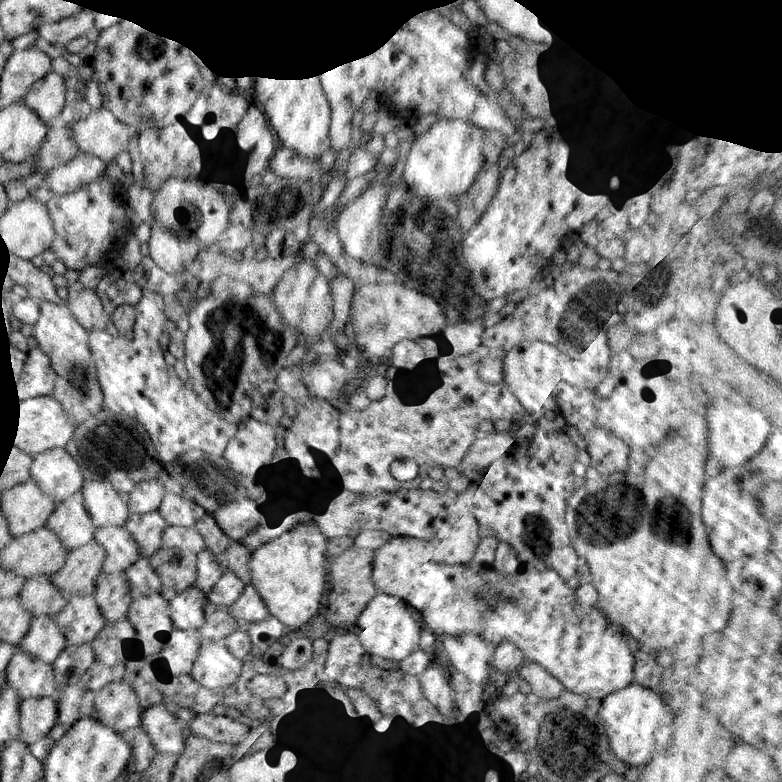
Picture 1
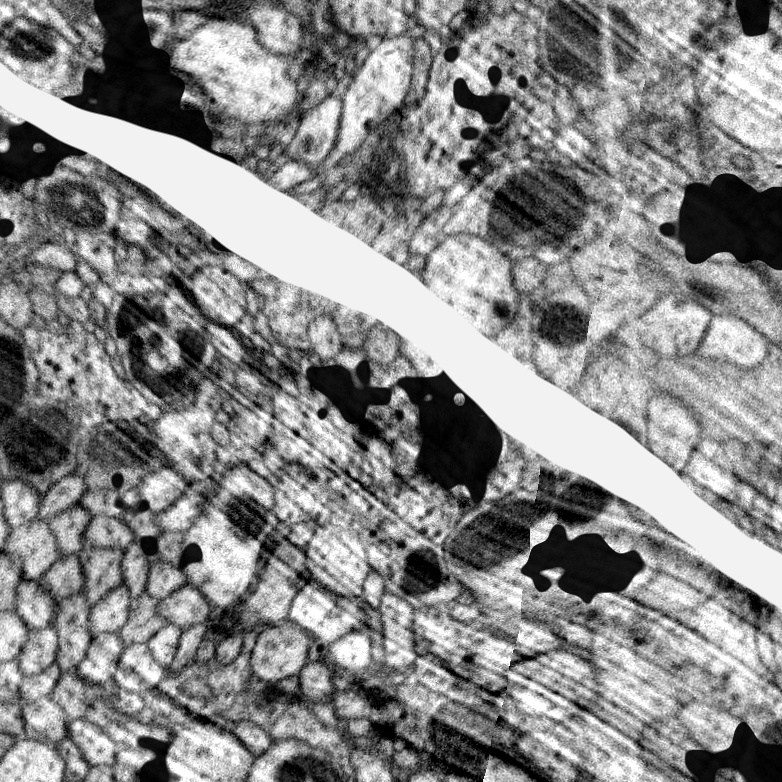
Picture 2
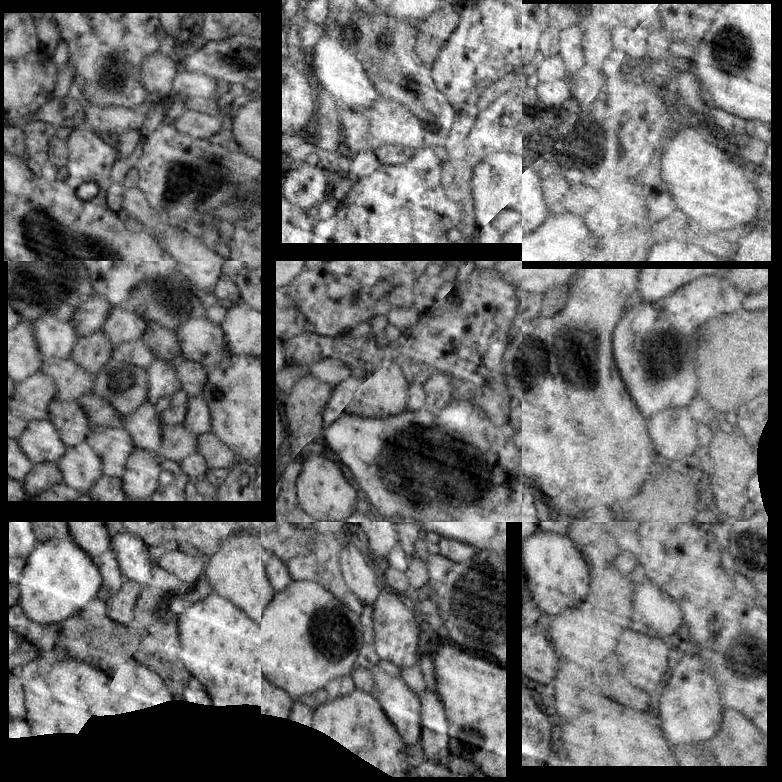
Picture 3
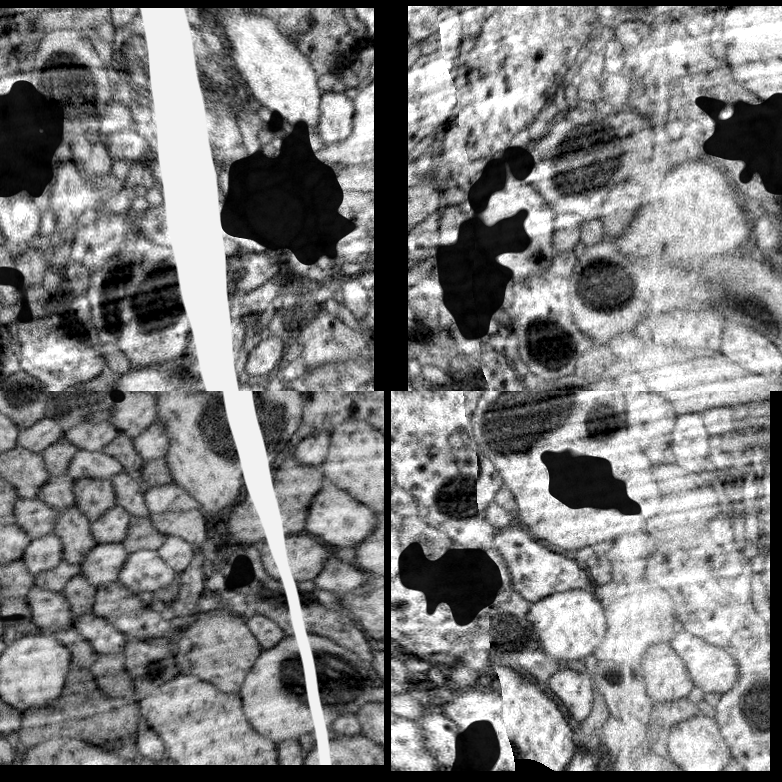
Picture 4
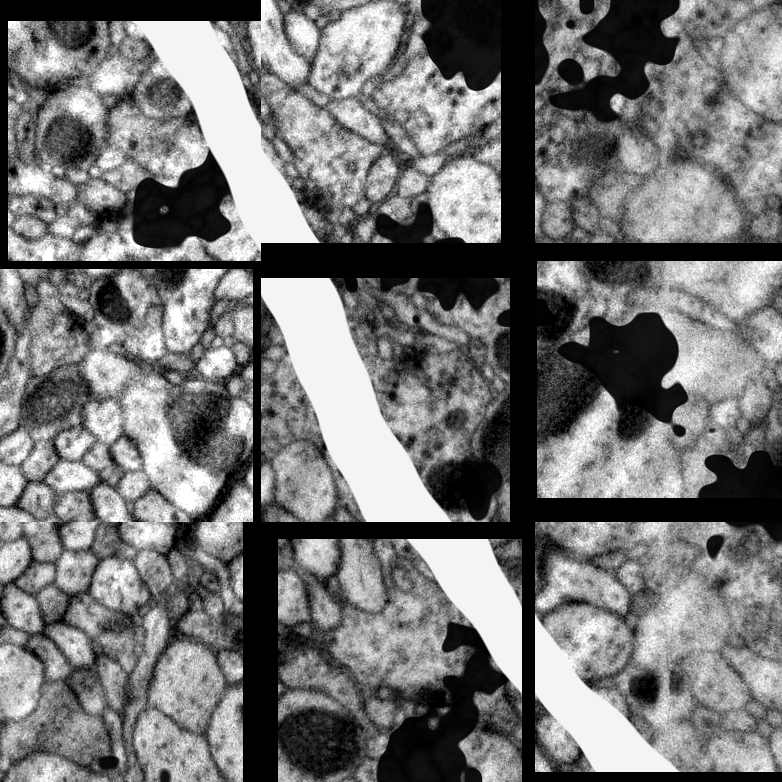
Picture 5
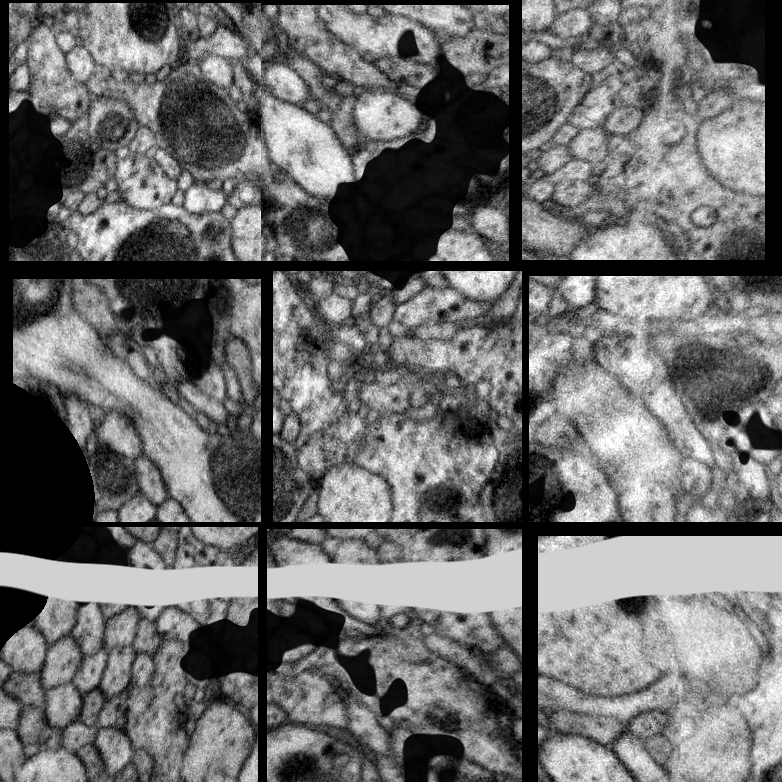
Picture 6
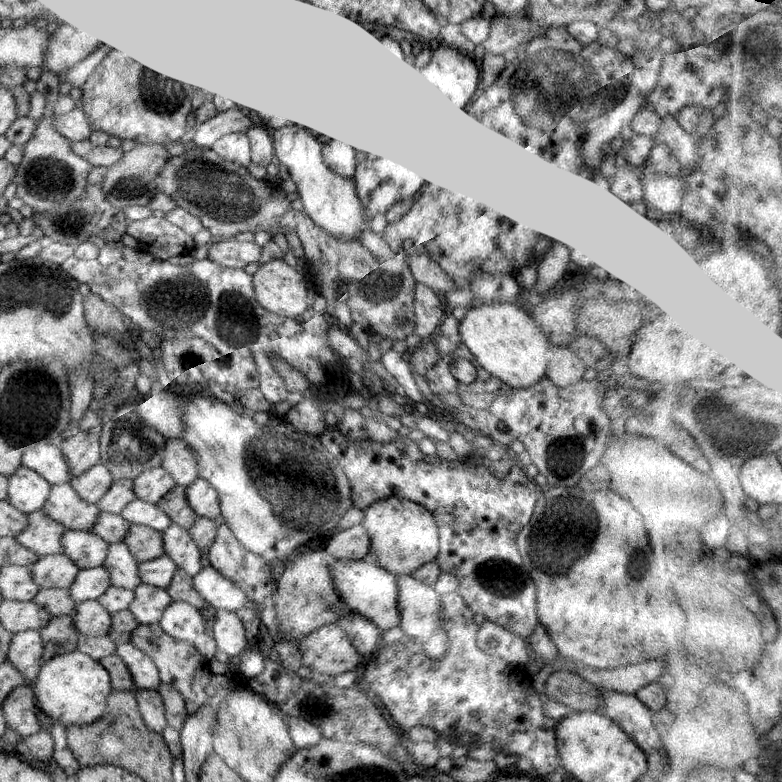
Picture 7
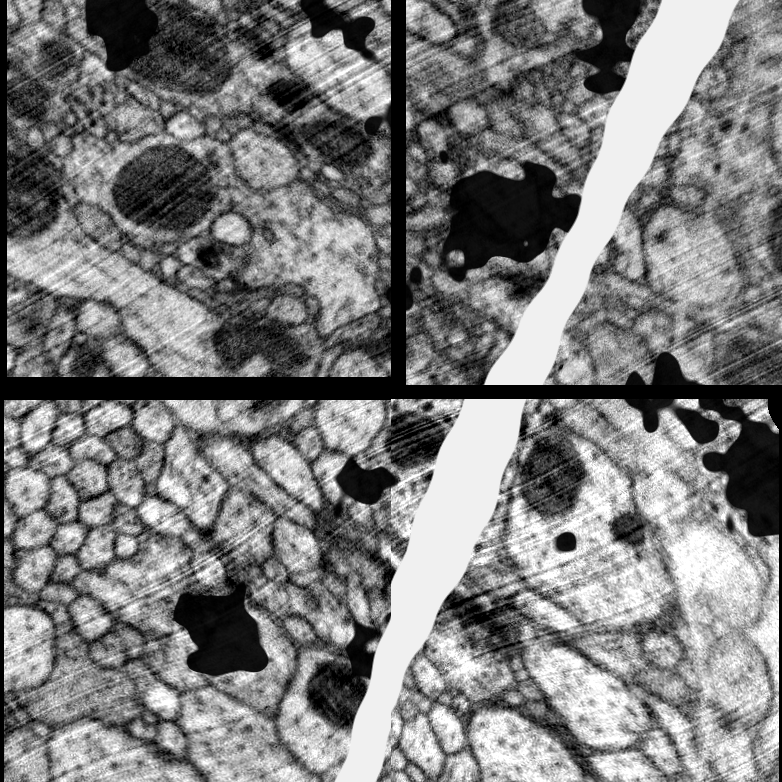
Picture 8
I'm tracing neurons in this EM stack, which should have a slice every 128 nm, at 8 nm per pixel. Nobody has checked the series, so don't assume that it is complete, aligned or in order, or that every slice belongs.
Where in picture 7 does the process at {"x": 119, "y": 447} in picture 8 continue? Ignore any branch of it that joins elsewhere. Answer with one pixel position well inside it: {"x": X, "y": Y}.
{"x": 175, "y": 505}

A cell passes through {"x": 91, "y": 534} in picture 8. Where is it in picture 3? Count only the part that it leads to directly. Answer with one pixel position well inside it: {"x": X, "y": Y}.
{"x": 141, "y": 480}

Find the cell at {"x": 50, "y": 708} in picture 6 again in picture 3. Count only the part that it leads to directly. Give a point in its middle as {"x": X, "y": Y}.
{"x": 85, "y": 526}

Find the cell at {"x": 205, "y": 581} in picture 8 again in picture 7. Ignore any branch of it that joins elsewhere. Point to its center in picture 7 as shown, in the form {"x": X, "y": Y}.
{"x": 230, "y": 637}

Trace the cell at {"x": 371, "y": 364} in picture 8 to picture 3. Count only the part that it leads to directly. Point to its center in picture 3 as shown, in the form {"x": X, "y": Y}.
{"x": 375, "y": 387}

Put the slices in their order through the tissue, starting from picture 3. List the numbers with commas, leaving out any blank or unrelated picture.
3, 1, 2, 4, 5, 7, 6, 8

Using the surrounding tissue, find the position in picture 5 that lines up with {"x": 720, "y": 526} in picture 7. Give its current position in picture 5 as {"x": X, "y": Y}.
{"x": 730, "y": 394}

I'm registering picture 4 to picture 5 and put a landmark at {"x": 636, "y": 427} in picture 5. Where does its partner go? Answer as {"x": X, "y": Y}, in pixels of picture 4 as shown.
{"x": 606, "y": 440}

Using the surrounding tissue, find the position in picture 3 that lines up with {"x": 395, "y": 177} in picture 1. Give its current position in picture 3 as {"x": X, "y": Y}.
{"x": 350, "y": 4}

